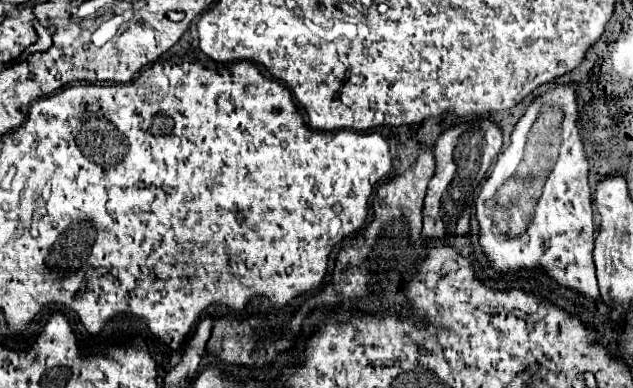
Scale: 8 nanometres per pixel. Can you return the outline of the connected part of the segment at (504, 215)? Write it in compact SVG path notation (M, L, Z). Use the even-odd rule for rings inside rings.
M570 84L570 86L556 86L544 92L540 98L532 100L524 116L514 126L512 144L498 156L490 178L482 184L482 190L476 198L476 218L480 224L480 244L484 248L488 262L494 266L496 272L514 272L518 268L540 266L558 284L570 286L572 290L584 296L596 298L598 282L596 282L594 260L592 260L596 224L594 224L594 212L592 212L592 190L588 186L590 164L584 152L580 130L576 126L576 118L578 118L576 98L578 98L578 90L572 88ZM542 104L558 104L566 114L564 144L556 160L556 168L550 170L550 176L548 174L536 176L532 172L530 176L524 172L518 174L516 164L522 162L520 156L524 154L524 140L528 136L528 128L532 126L532 116L538 114Z

